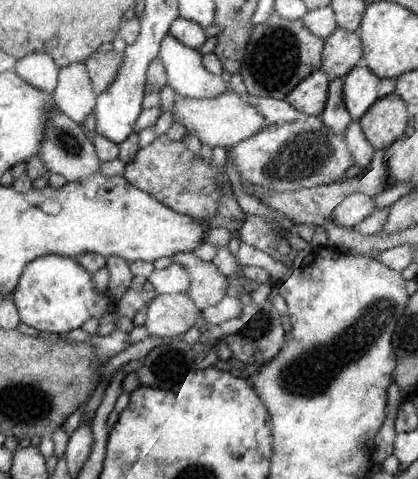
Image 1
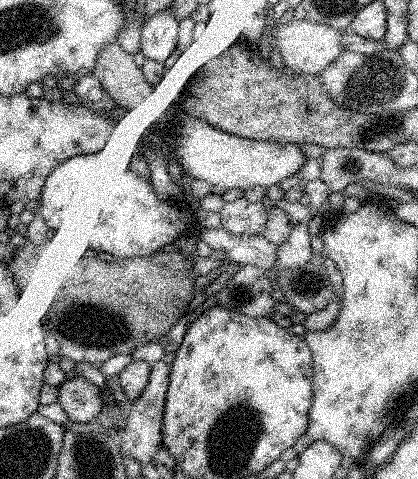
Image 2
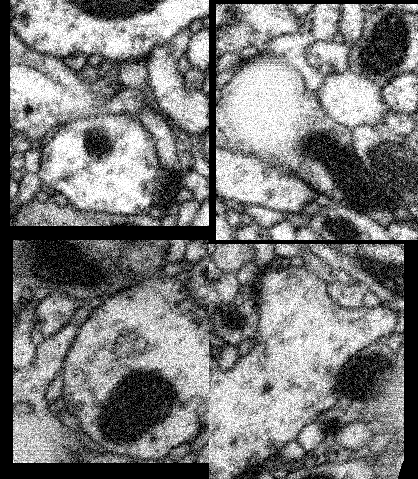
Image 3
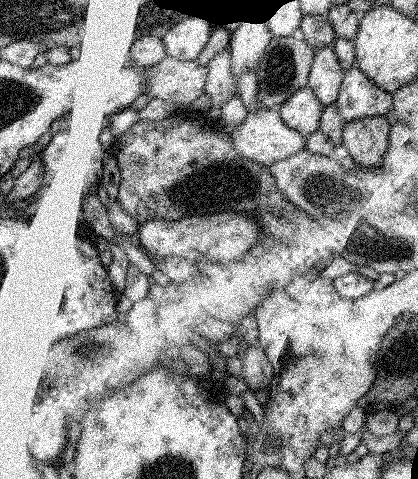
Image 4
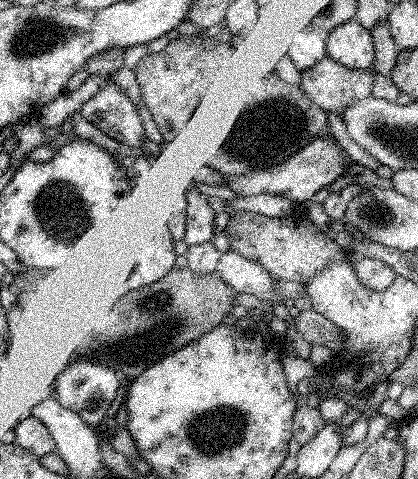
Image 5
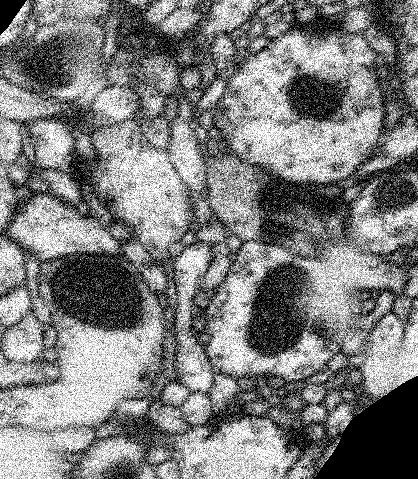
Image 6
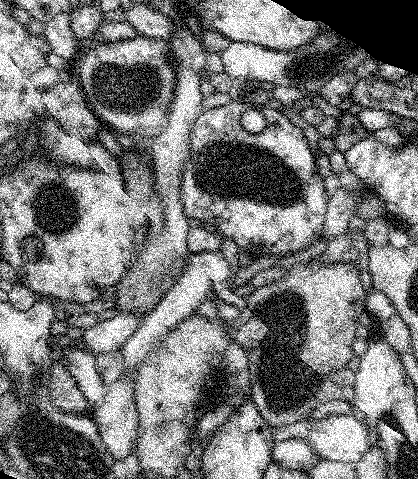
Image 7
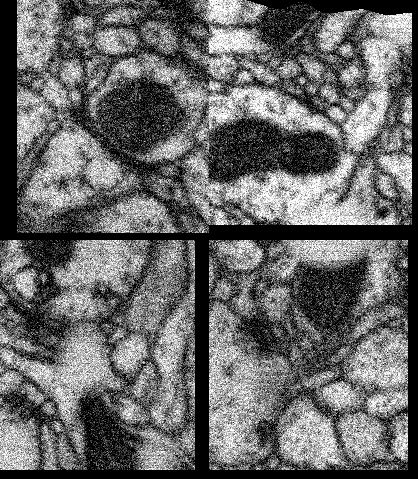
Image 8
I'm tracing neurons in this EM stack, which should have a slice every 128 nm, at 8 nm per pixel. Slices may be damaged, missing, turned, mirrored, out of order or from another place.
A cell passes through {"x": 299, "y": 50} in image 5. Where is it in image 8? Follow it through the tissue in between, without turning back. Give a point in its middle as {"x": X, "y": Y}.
{"x": 338, "y": 396}

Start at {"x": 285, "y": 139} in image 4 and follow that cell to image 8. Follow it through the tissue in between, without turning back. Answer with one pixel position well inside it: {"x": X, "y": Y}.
{"x": 362, "y": 439}

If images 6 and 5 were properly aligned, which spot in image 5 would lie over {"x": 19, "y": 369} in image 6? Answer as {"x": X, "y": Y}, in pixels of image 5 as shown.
{"x": 236, "y": 0}

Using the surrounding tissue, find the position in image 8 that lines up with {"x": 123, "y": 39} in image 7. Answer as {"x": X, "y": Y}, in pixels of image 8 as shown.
{"x": 114, "y": 71}

